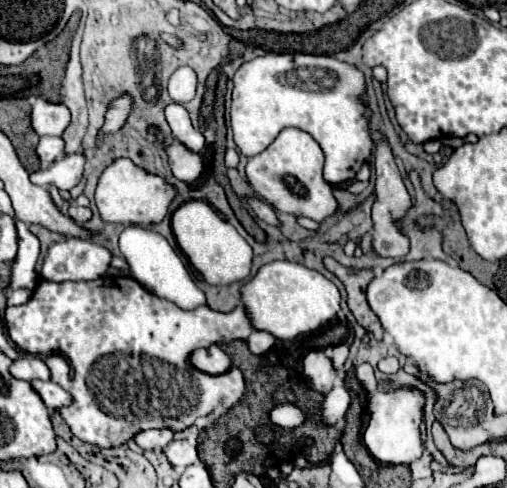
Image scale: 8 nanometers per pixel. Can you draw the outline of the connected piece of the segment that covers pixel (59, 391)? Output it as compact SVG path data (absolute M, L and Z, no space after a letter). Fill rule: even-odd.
M33 381L31 387L39 393L39 397L43 399L43 403L49 409L61 409L61 407L67 407L73 401L69 397L69 393L53 381Z

